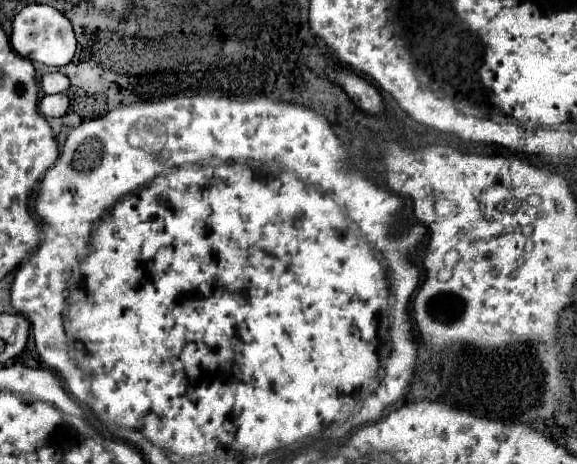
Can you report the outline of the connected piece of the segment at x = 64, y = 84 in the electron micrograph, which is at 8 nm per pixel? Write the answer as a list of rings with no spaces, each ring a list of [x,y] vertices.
[[[50,72],[42,78],[42,90],[46,94],[60,94],[60,92],[66,92],[70,86],[70,80],[60,74],[60,72]]]

